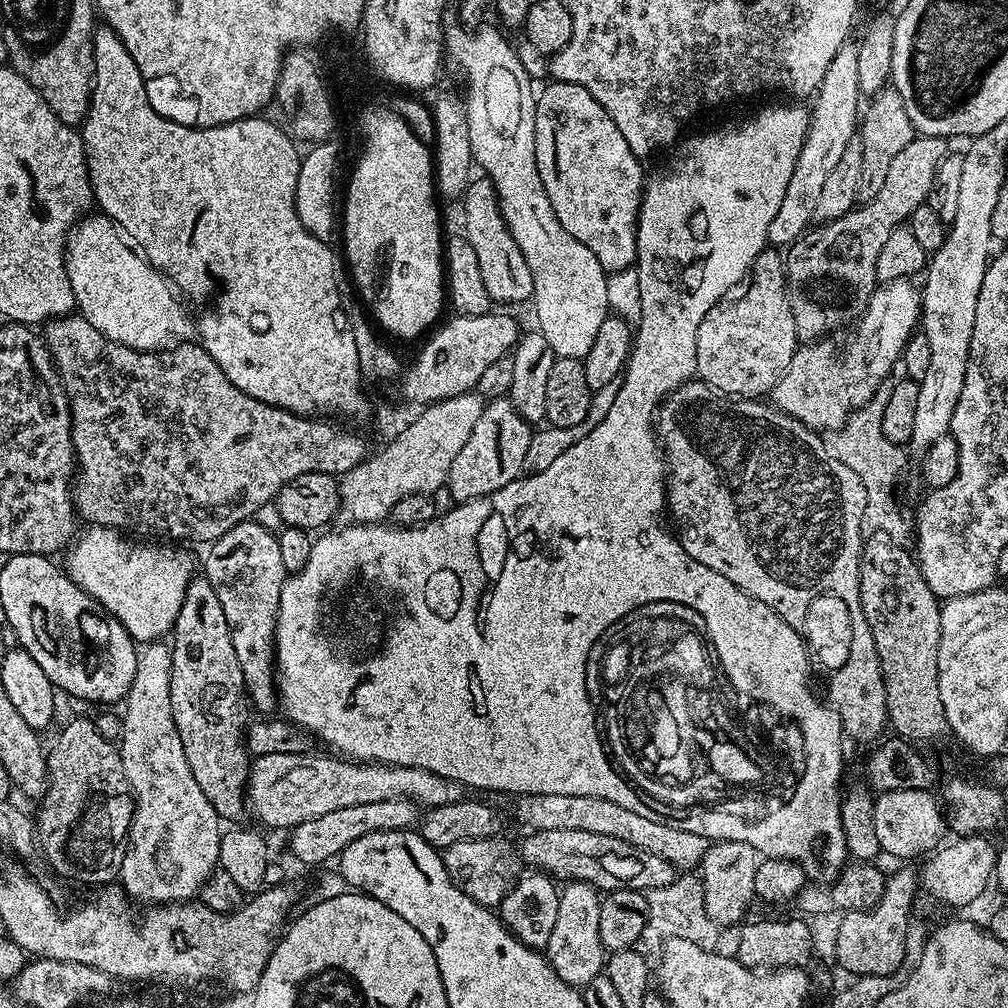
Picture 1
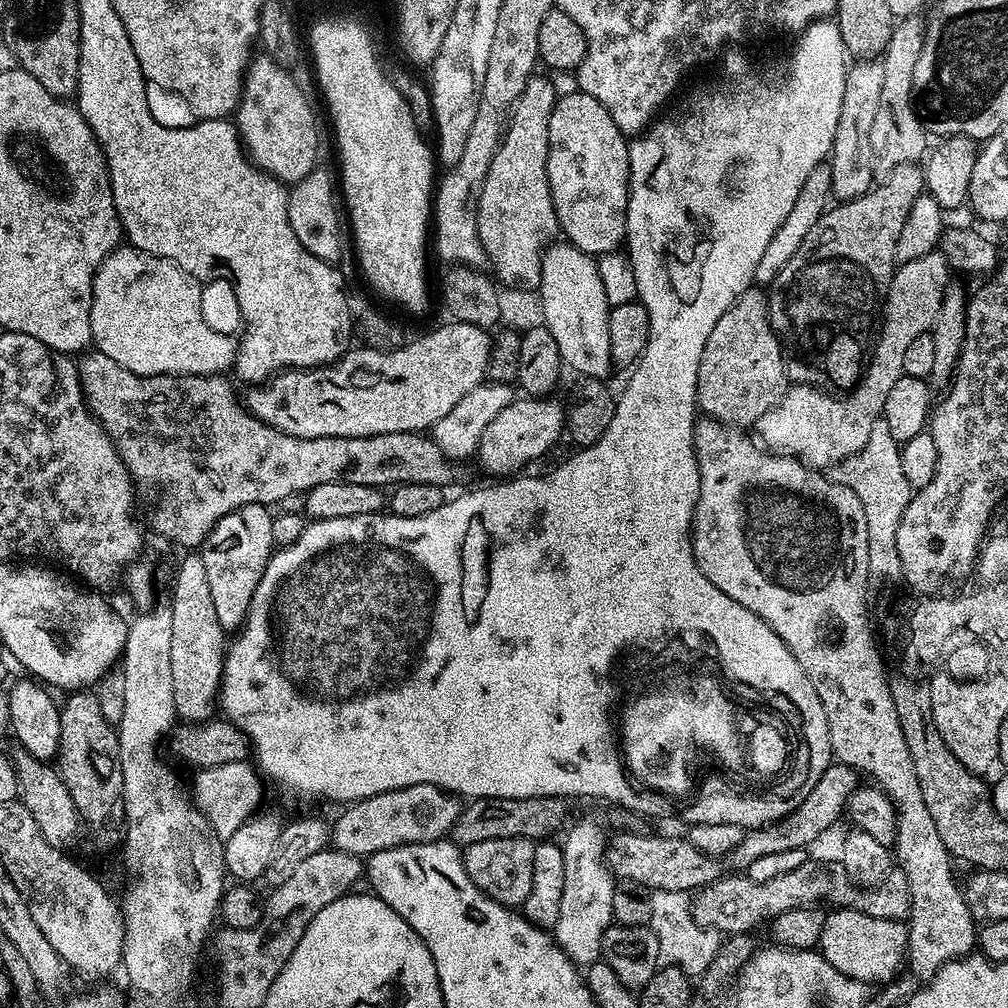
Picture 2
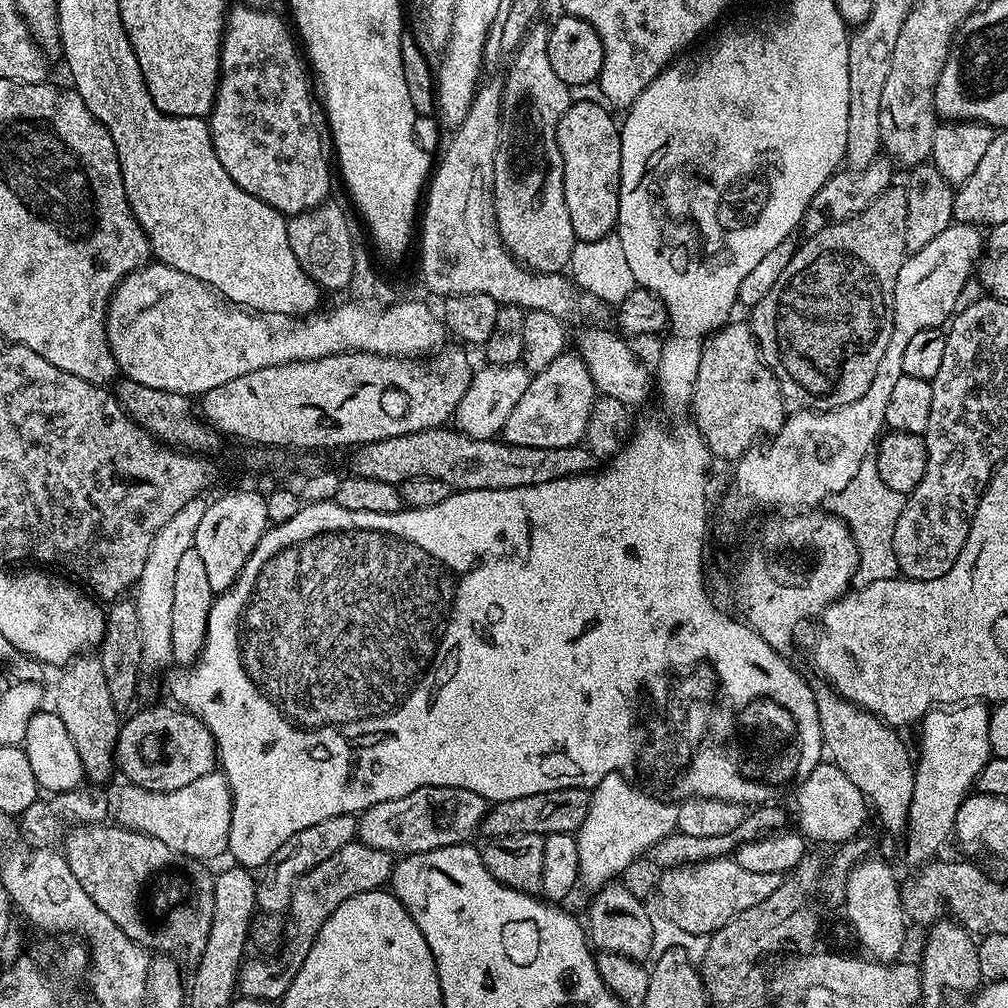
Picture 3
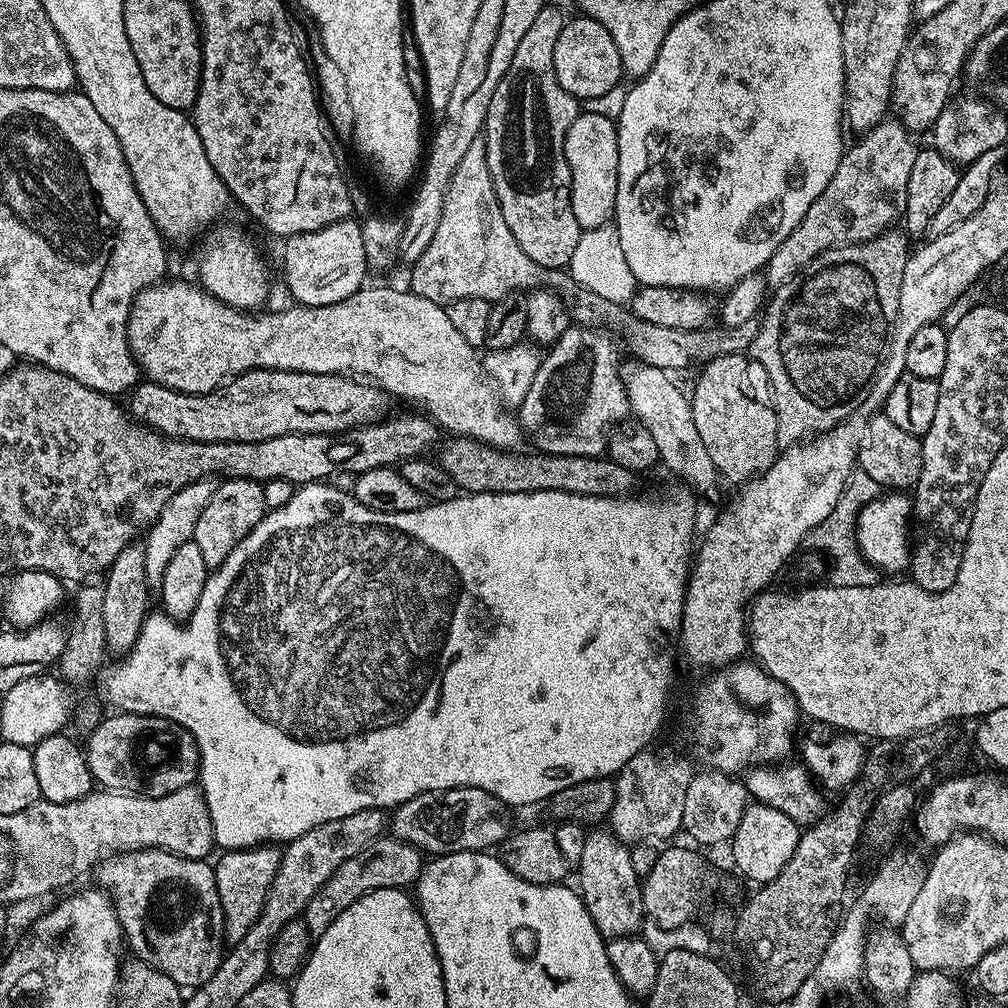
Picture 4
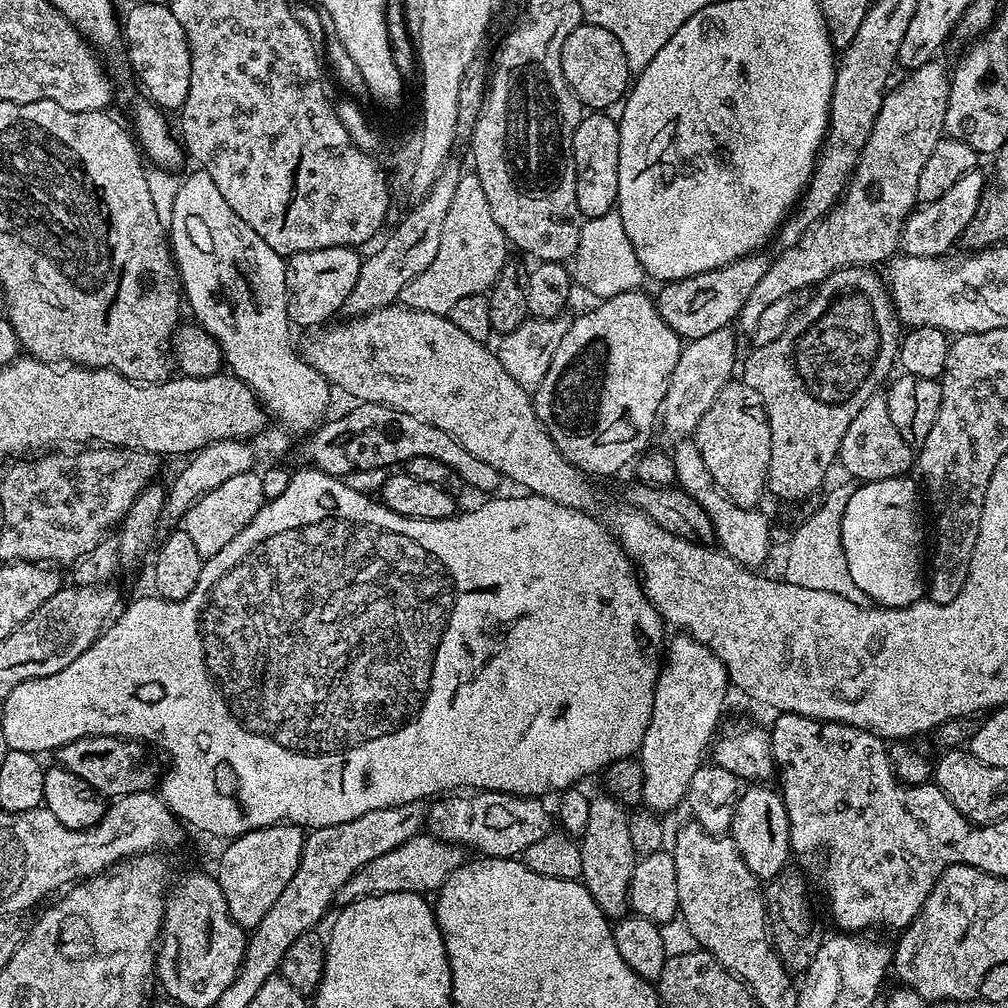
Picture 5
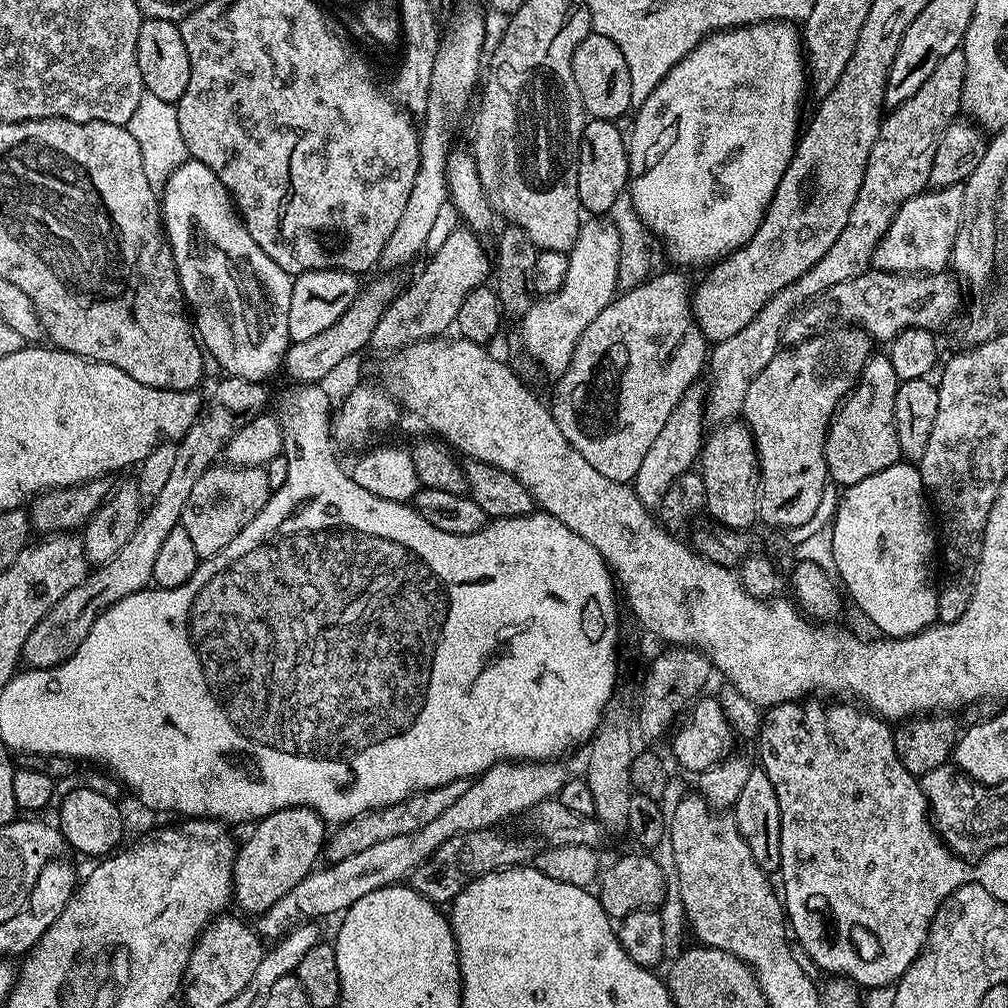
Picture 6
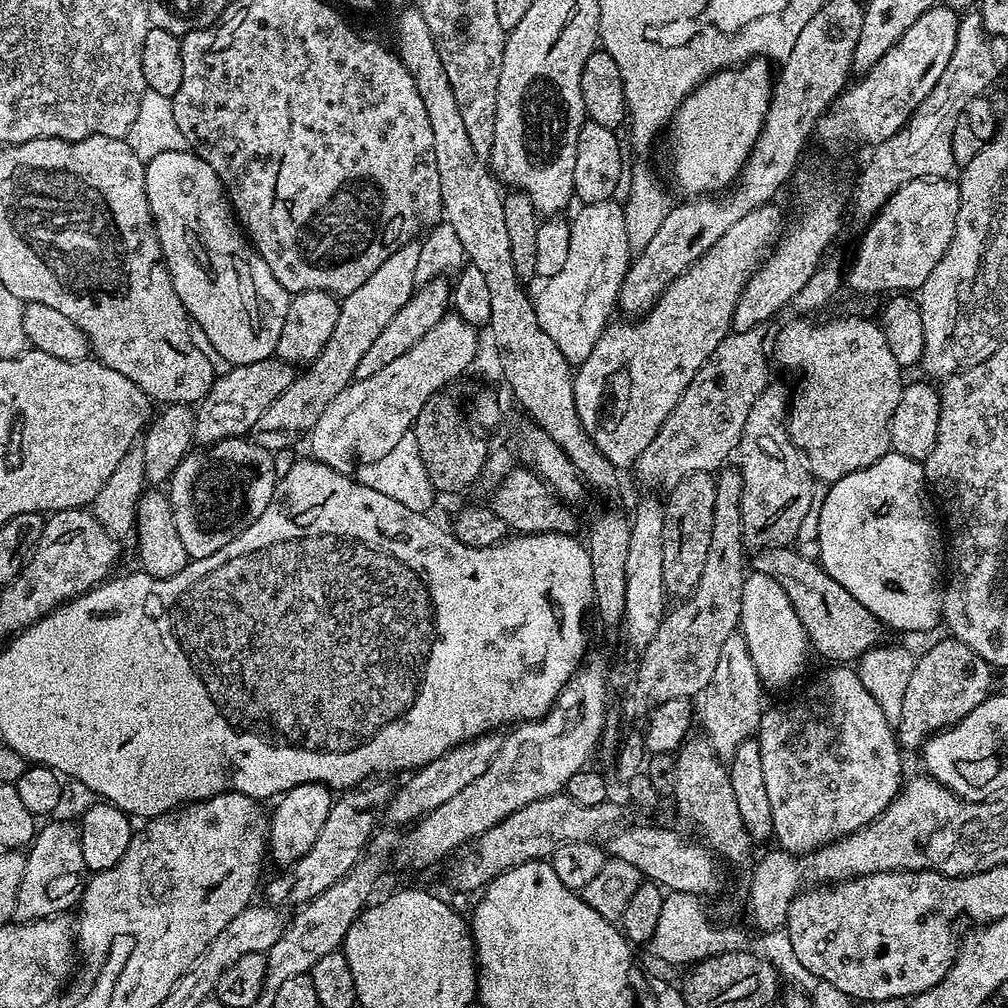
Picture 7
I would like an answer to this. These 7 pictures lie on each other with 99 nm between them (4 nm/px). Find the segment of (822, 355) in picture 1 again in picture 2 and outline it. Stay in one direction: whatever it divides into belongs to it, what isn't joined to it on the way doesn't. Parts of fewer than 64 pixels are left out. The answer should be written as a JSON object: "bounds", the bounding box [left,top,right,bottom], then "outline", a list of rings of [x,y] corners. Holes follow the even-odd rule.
{"bounds":[754,250,950,470],"outline":[[[939,250],[899,265],[892,275],[888,298],[882,305],[882,323],[859,384],[850,394],[829,394],[811,386],[789,387],[766,414],[756,419],[754,432],[759,443],[765,449],[791,454],[813,470],[824,470],[827,464],[839,465],[846,457],[860,452],[866,438],[870,438],[874,422],[881,419],[894,382],[904,375],[902,361],[910,342],[929,331],[936,320],[944,289],[950,283],[948,272],[948,260]]]}

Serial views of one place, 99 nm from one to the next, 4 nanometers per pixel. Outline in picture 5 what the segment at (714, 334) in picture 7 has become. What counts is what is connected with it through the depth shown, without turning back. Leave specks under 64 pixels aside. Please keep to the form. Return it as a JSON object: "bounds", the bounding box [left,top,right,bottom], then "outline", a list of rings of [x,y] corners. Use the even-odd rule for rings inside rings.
{"bounds":[534,290,682,478],"outline":[[[644,290],[611,296],[597,305],[569,323],[562,342],[558,342],[550,370],[546,370],[542,386],[534,393],[536,413],[554,446],[575,468],[592,478],[612,476],[648,452],[652,431],[658,428],[670,374],[678,366],[682,347],[680,336],[662,322],[655,299]]]}

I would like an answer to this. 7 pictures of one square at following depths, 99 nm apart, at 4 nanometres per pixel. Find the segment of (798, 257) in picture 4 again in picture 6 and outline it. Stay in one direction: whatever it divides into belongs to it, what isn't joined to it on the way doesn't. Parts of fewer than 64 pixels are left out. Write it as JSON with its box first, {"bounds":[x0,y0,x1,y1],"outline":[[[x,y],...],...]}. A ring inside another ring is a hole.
{"bounds":[706,47,966,426],"outline":[[[963,47],[950,50],[950,54],[946,54],[946,58],[942,58],[942,62],[938,62],[938,66],[934,66],[934,74],[930,74],[930,78],[926,78],[926,82],[922,82],[922,90],[918,90],[918,94],[914,94],[914,98],[910,98],[891,109],[881,119],[878,138],[874,142],[874,150],[870,150],[870,162],[866,162],[866,174],[862,178],[858,198],[854,198],[850,218],[846,218],[846,226],[842,229],[842,234],[838,234],[838,240],[800,278],[782,290],[778,290],[778,294],[774,294],[774,298],[770,298],[762,306],[762,310],[758,310],[758,314],[748,326],[738,330],[738,334],[734,334],[734,338],[721,340],[711,349],[710,372],[712,368],[712,381],[706,384],[706,416],[711,423],[713,420],[713,425],[719,426],[725,422],[735,421],[743,413],[746,390],[750,390],[750,382],[754,382],[754,378],[763,370],[766,362],[770,362],[770,358],[774,358],[780,351],[782,347],[781,332],[794,313],[803,309],[813,298],[823,295],[828,288],[834,287],[838,282],[846,282],[847,279],[868,271],[878,242],[886,234],[890,222],[894,222],[894,214],[898,214],[898,210],[907,200],[914,198],[929,187],[930,166],[934,162],[934,150],[938,146],[938,138],[947,124],[953,123],[961,111],[960,99],[962,98],[965,74],[966,58]]]}

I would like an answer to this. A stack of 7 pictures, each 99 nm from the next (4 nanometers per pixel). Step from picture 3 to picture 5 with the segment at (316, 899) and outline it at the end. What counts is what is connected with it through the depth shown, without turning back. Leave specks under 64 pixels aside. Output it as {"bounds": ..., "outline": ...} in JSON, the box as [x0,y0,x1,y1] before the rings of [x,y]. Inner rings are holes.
{"bounds":[335,834,465,906],"outline":[[[421,834],[402,842],[402,846],[394,846],[394,850],[386,850],[386,854],[374,858],[374,862],[366,862],[366,866],[358,869],[352,877],[341,886],[336,894],[335,903],[343,906],[353,904],[367,896],[382,894],[402,894],[418,892],[421,894],[439,893],[440,888],[465,863],[465,849],[458,844],[448,844],[431,834]]]}

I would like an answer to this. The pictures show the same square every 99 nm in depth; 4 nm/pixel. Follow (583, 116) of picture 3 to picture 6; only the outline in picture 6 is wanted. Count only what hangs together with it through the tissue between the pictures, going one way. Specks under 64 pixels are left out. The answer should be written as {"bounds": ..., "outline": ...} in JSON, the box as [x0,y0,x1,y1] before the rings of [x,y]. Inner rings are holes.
{"bounds":[578,119,628,218],"outline":[[[589,119],[580,139],[578,158],[578,198],[581,209],[600,218],[614,206],[618,197],[625,195],[628,186],[628,146],[625,133],[616,129],[611,120]]]}

